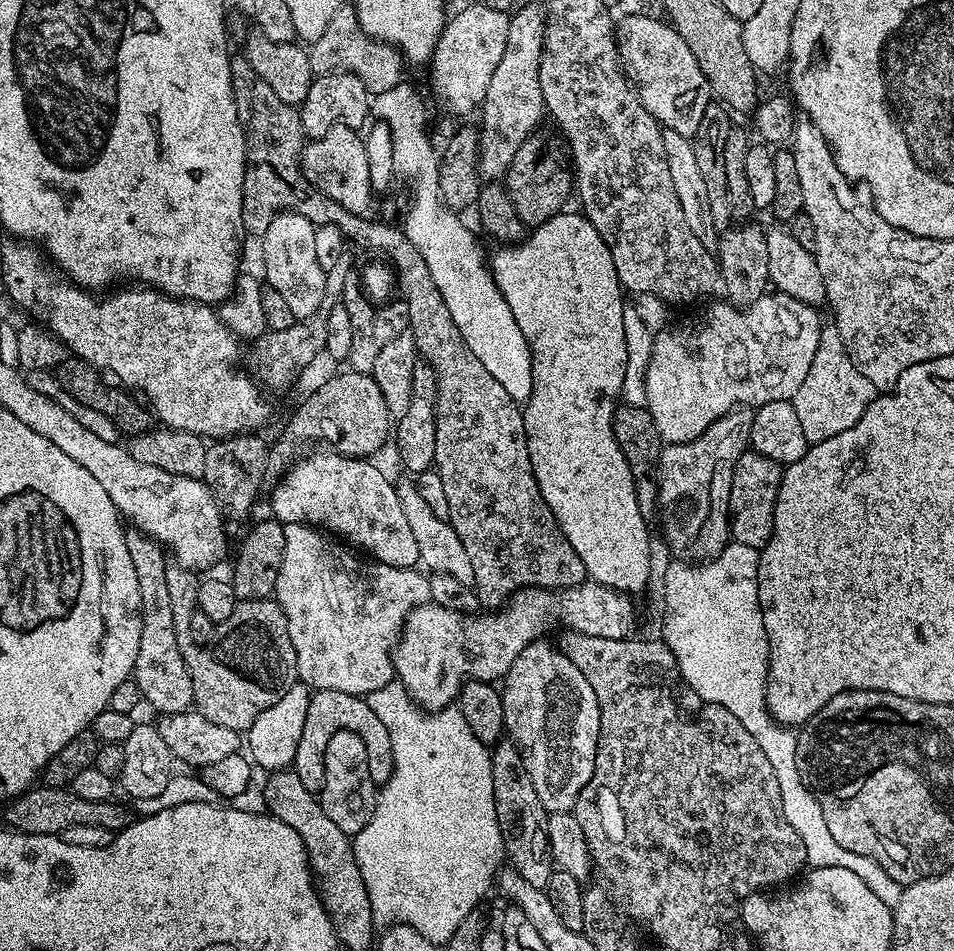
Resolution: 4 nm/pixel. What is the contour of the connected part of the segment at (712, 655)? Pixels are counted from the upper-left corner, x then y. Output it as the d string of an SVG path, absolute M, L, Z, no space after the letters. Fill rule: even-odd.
M670 606L670 610L662 610L662 624L664 625L662 639L674 654L679 679L683 683L685 680L684 684L692 689L694 694L698 694L704 704L717 704L730 710L730 714L734 714L734 718L738 718L738 722L742 722L742 726L746 726L746 730L754 734L758 746L762 746L762 754L766 754L770 766L774 766L774 774L778 778L778 790L782 790L782 810L786 810L786 818L790 821L790 826L798 830L798 838L802 838L802 846L806 846L808 864L812 868L838 866L846 870L854 870L854 874L858 874L858 878L862 878L862 882L866 882L866 886L870 886L870 890L874 890L874 894L878 894L882 902L894 906L898 902L902 886L894 882L894 878L890 878L890 874L886 874L886 870L882 870L878 862L862 854L842 850L842 846L834 842L834 834L830 834L830 829L826 826L826 818L822 818L822 806L816 800L815 792L805 786L798 774L797 733L791 727L772 719L772 713L769 712L768 704L764 701L768 685L768 631L764 625L760 606L734 606L734 612L724 612L712 618L710 616L708 618L672 618L672 606Z

